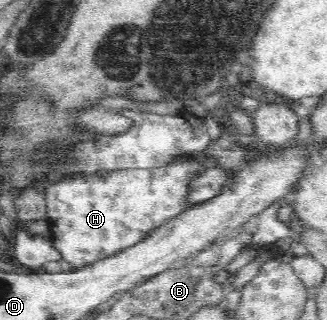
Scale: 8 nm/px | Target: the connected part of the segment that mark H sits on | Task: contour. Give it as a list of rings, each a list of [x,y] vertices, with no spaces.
[[[187,157],[153,169],[75,175],[47,186],[44,193],[51,227],[49,239],[74,269],[115,256],[123,249],[138,245],[155,229],[193,207],[188,201],[189,185],[203,171],[204,167],[194,158]]]

